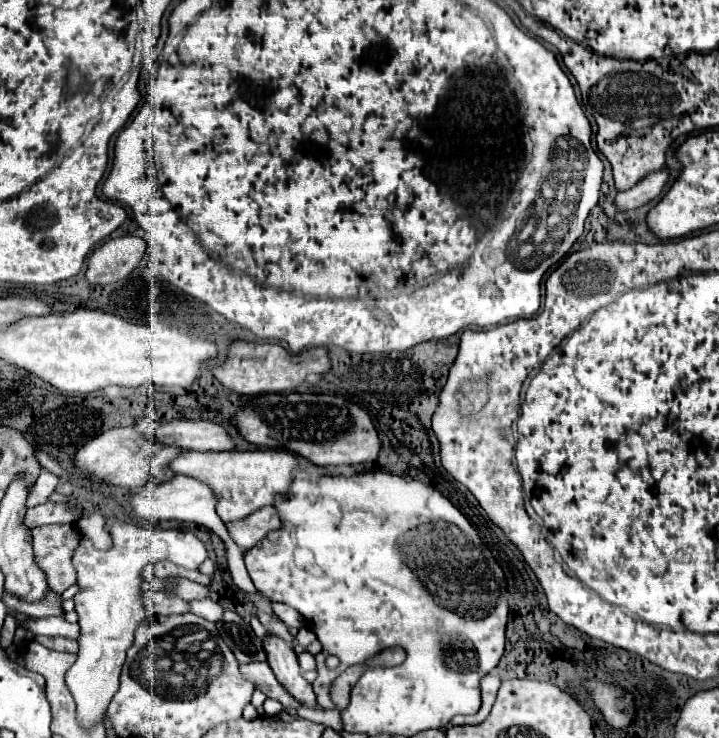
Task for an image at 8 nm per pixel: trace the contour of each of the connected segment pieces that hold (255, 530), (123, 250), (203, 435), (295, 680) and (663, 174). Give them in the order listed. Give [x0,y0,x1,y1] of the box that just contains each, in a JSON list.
[[228,507,280,549],[86,235,146,285],[150,421,234,451],[264,633,316,707],[616,169,672,209]]

